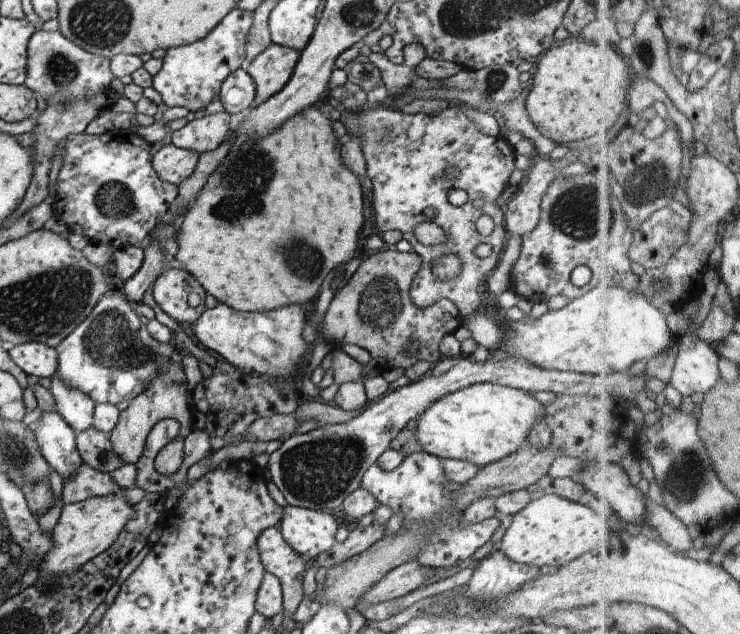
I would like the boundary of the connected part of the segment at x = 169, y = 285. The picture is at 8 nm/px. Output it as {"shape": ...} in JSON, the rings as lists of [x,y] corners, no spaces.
{"shape":[[[177,266],[169,267],[161,273],[152,292],[156,304],[189,333],[196,319],[207,309],[207,293],[200,282]]]}

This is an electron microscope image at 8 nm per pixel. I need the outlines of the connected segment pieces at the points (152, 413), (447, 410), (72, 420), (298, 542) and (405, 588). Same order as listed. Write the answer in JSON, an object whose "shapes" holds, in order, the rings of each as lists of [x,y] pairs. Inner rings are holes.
{"shapes":[[[[172,362],[164,366],[158,376],[150,382],[150,386],[132,399],[126,410],[120,412],[120,416],[114,430],[109,434],[113,451],[118,454],[123,463],[136,464],[143,452],[149,432],[152,427],[161,420],[169,419],[175,424],[182,424],[182,440],[192,432],[193,404],[189,402],[187,380],[182,368],[182,362]]],[[[476,383],[456,392],[447,394],[428,406],[418,418],[416,438],[422,444],[422,451],[442,458],[454,458],[471,462],[474,466],[482,467],[496,460],[502,460],[514,454],[520,446],[527,442],[536,422],[546,421],[546,405],[534,398],[533,394],[518,388],[500,386],[490,383]]],[[[58,374],[50,377],[50,392],[54,395],[57,412],[77,435],[92,427],[95,402],[80,390],[74,390],[62,382]]],[[[290,504],[283,508],[280,532],[290,548],[306,561],[316,559],[336,544],[338,528],[332,513]]],[[[413,559],[405,562],[388,572],[384,578],[380,578],[380,582],[376,582],[366,594],[362,594],[355,609],[360,612],[362,604],[380,604],[403,597],[440,572],[443,572],[442,568],[422,566],[420,562]]]]}

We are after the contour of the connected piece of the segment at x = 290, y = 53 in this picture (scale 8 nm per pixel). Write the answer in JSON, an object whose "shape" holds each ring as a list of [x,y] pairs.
{"shape":[[[272,43],[262,54],[251,60],[248,74],[256,85],[252,108],[286,86],[299,58],[300,52],[297,50]]]}

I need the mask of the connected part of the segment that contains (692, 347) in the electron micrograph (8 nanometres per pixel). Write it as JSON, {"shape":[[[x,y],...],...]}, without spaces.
{"shape":[[[689,333],[680,339],[682,350],[671,383],[684,395],[709,393],[723,380],[723,356],[698,334]]]}

